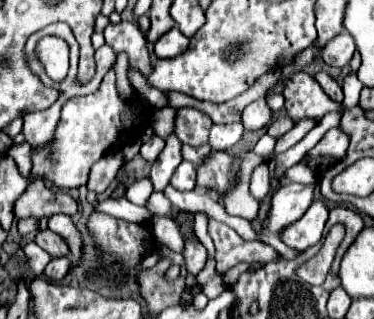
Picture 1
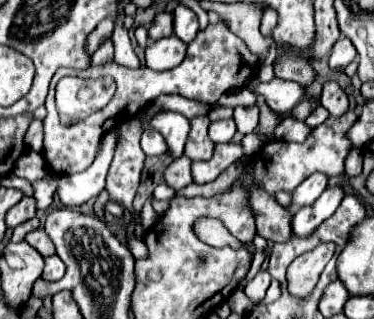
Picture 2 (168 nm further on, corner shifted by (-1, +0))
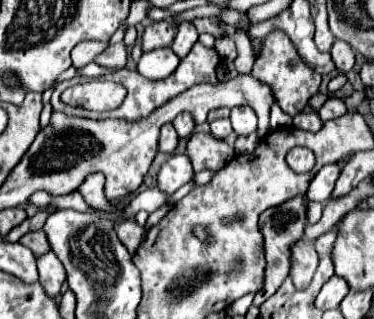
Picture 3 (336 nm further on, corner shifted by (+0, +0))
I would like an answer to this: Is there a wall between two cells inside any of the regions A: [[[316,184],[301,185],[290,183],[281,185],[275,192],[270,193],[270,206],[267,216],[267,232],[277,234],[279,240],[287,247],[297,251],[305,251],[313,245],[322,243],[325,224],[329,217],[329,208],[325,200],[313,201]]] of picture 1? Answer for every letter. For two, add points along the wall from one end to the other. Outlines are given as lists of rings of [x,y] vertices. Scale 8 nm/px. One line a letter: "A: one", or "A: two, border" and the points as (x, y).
A: two, border (313, 201), (301, 216), (288, 224), (278, 235)

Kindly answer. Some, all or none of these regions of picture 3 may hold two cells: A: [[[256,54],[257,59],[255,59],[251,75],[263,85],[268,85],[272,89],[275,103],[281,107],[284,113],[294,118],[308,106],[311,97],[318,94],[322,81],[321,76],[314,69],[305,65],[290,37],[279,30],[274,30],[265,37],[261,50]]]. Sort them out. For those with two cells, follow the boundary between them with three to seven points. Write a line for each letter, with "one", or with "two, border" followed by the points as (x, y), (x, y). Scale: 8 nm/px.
A: one

